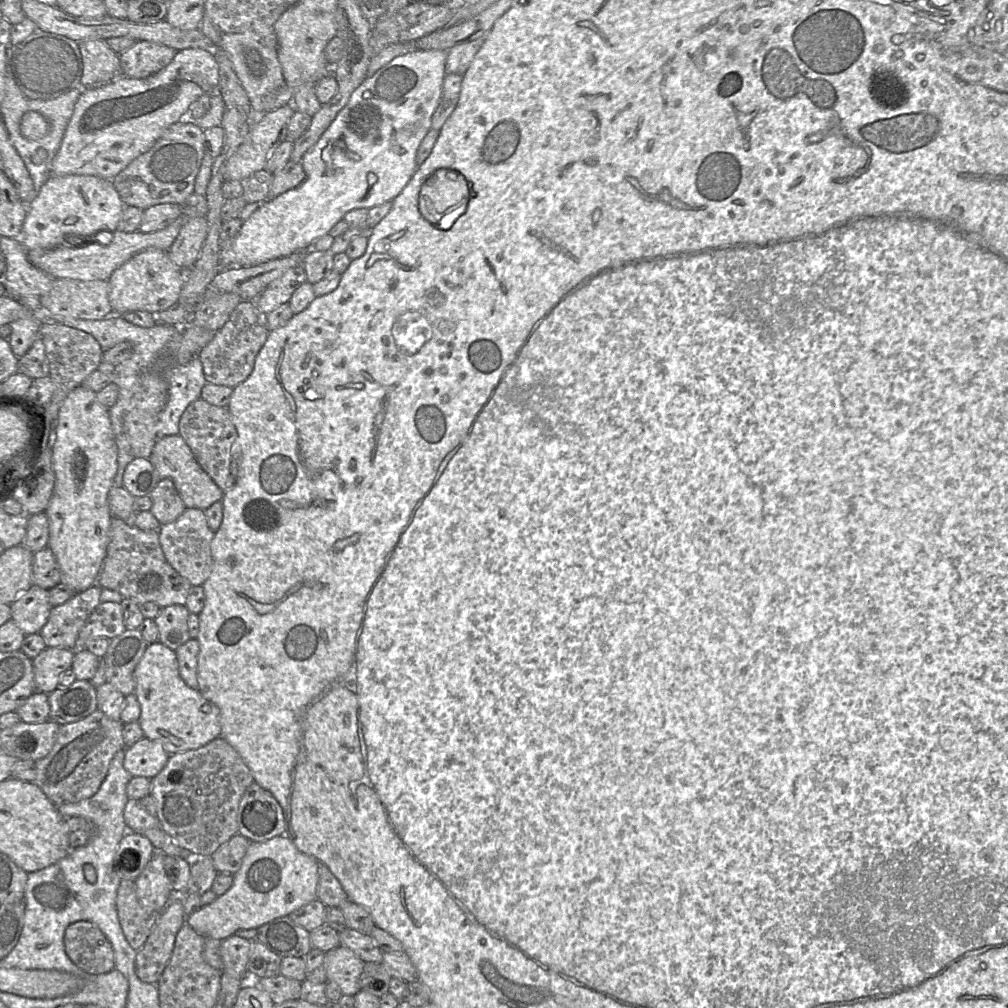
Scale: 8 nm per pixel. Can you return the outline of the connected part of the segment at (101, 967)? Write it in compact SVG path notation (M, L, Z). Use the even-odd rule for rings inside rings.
M80 920L67 926L64 945L70 960L89 974L99 975L115 969L111 943L90 921Z

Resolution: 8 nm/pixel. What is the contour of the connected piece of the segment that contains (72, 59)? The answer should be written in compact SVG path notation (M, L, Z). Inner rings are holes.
M37 28L22 42L12 45L12 57L7 56L7 75L15 82L27 98L34 100L51 100L73 89L82 90L81 78L84 65L79 43L75 40Z

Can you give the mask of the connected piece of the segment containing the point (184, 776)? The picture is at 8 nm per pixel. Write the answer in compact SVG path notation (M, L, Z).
M222 737L193 750L169 756L164 768L151 780L150 795L154 798L157 818L163 830L184 849L211 856L221 845L238 833L237 814L241 797L254 777L239 753Z

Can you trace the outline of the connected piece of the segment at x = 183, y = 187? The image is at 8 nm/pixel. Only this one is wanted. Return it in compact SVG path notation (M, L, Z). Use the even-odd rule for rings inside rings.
M212 94L208 112L199 119L191 116L190 109L180 121L170 125L146 153L134 159L111 181L125 206L141 210L158 204L186 205L194 193L195 179L204 154L204 130L221 126L226 104L220 94Z

